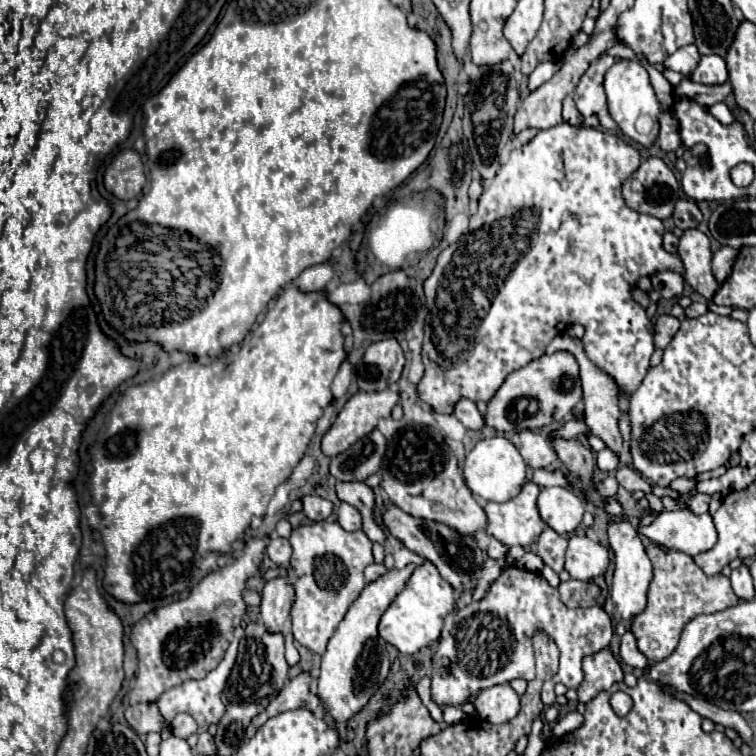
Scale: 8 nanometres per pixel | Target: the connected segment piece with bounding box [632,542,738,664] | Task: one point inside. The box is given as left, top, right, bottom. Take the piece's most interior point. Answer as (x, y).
(679, 591)

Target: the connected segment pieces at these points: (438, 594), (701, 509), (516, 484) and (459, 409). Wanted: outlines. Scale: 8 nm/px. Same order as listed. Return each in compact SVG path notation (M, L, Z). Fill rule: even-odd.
M424 560L424 564L414 568L402 592L394 598L390 608L384 612L380 620L380 628L378 628L380 636L388 644L396 646L400 652L414 654L420 648L430 646L434 640L438 640L440 630L444 626L444 616L450 614L452 608L454 608L452 586L430 560Z
M696 492L696 494L692 496L692 500L690 500L690 510L692 510L694 514L704 514L704 512L708 512L708 504L710 504L710 494L700 494L700 492Z
M504 436L484 438L484 440L476 442L472 452L466 456L464 480L476 496L480 496L488 502L490 500L492 502L508 502L516 494L520 494L520 490L526 482L526 462L518 454L518 450L512 446L512 442L506 440Z
M462 398L454 408L454 416L470 430L482 430L484 428L484 416L480 414L480 410L476 408L476 404L472 400Z

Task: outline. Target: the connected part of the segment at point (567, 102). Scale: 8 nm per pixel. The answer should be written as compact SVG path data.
M572 96L564 98L564 108L562 108L562 118L572 124L572 126L580 126L582 124L582 114L576 110Z

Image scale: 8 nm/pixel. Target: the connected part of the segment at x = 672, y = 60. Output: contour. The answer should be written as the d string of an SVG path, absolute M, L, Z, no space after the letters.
M690 44L690 46L684 46L684 48L676 50L674 54L670 54L664 60L664 68L688 75L696 68L700 59L700 53L697 47L694 44Z

